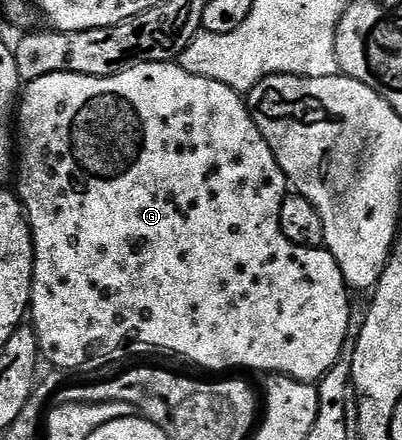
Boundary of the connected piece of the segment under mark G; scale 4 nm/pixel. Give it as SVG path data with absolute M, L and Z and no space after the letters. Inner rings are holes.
M177 62L168 63L135 63L127 71L121 71L118 75L108 77L96 77L95 75L77 75L71 71L60 73L48 73L36 81L25 84L20 95L20 102L16 107L16 179L18 175L18 187L16 194L22 201L27 219L30 220L30 235L34 239L34 283L30 287L29 318L36 337L38 338L38 350L41 358L46 359L54 367L62 371L78 371L90 363L90 355L106 355L125 343L143 343L143 348L157 349L162 353L177 355L187 363L198 369L205 369L215 373L230 373L233 367L247 367L250 371L266 371L270 375L287 375L293 379L303 379L305 383L314 383L326 375L341 355L344 346L345 335L348 333L349 311L352 302L348 294L348 288L344 277L340 273L340 265L332 257L332 253L322 247L301 247L288 237L280 229L280 205L286 200L288 194L288 180L286 174L280 169L272 149L266 138L260 133L256 121L250 116L250 108L247 100L237 91L233 91L228 85L220 81L212 81L208 77L196 77L196 73L188 73Z

